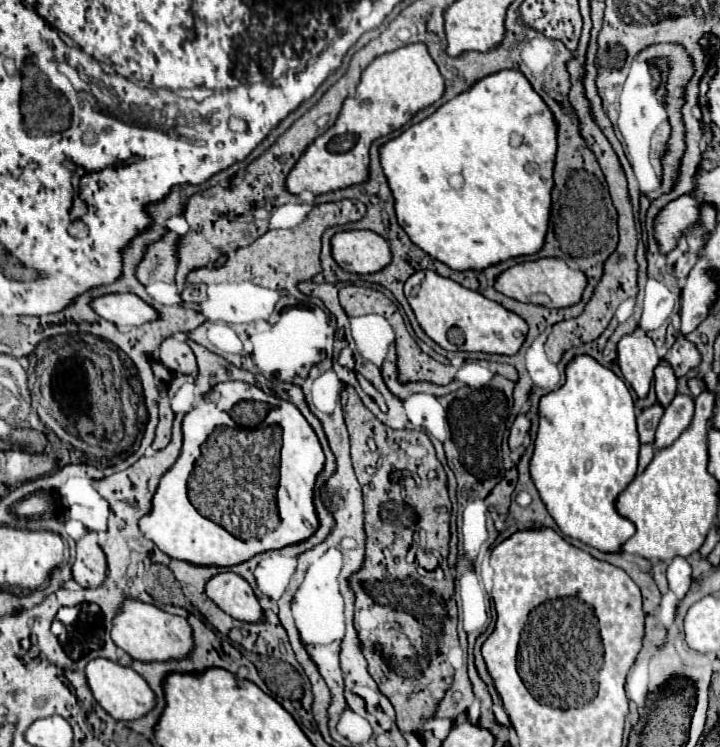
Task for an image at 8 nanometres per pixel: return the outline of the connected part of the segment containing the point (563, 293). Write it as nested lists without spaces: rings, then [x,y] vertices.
[[[545,257],[545,259],[537,259],[537,261],[517,263],[517,265],[505,269],[495,281],[495,289],[499,293],[503,293],[515,301],[547,305],[547,307],[575,305],[581,299],[585,285],[587,285],[587,279],[583,277],[583,273],[569,269],[567,263],[557,257]]]

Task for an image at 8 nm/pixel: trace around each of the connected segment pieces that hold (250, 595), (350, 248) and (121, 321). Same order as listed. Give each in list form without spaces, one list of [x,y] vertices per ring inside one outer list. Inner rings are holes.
[[[233,571],[213,575],[205,585],[205,593],[215,605],[239,621],[255,623],[263,619],[263,609],[253,589]]]
[[[339,231],[331,237],[331,255],[349,273],[375,273],[391,261],[389,243],[373,231]]]
[[[107,293],[95,297],[91,307],[99,317],[115,323],[117,327],[143,325],[157,317],[157,311],[133,293]]]

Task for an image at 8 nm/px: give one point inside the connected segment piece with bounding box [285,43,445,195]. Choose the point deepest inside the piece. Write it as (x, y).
(393, 87)

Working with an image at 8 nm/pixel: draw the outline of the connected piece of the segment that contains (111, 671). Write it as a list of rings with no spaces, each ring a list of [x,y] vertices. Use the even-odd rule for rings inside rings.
[[[93,659],[87,663],[85,667],[85,677],[87,677],[87,685],[95,697],[95,701],[113,717],[113,719],[123,719],[123,721],[133,721],[143,717],[153,705],[155,705],[155,695],[149,689],[147,681],[143,677],[139,677],[139,673],[135,673],[133,669],[127,669],[111,659]]]

